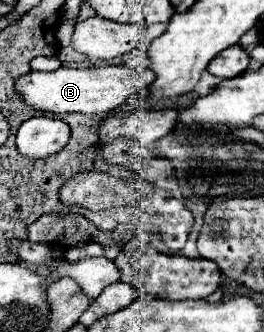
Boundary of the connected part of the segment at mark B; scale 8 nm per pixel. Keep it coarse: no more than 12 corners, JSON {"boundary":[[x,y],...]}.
{"boundary":[[123,65],[61,67],[17,79],[47,113],[107,115],[155,75]]}

